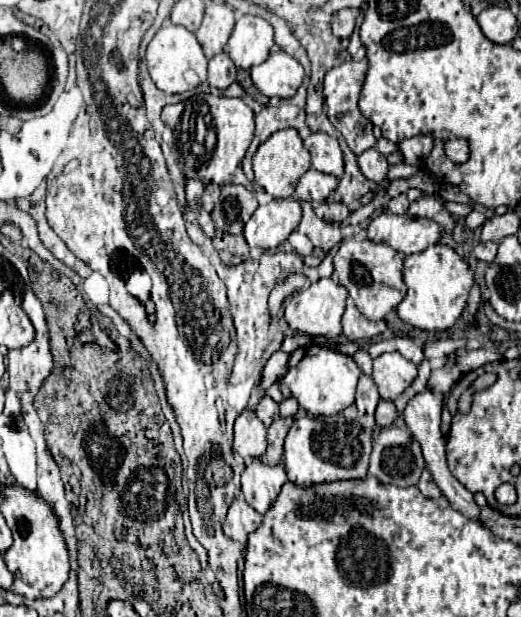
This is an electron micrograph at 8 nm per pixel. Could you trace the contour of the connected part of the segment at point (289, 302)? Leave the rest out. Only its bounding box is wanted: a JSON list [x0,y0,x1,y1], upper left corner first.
[285,279,347,337]

